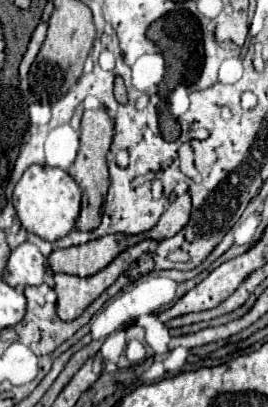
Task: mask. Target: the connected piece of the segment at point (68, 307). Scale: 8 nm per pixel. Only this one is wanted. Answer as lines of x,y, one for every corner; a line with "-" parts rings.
143,240
127,250
123,250
107,268
101,272
79,278
69,274
55,274
55,294
57,294
57,314
61,320
75,320
83,314
83,310
99,298
141,254
147,252
151,240

